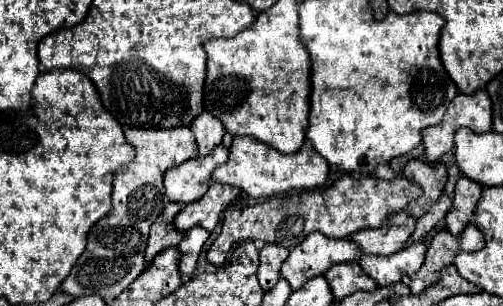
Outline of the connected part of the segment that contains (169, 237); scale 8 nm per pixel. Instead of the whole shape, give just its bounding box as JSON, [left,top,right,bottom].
[146,203,184,261]

